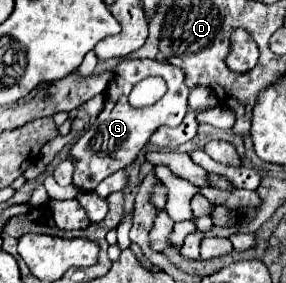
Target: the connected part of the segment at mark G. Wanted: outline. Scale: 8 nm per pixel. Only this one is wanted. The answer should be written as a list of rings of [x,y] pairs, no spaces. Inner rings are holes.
[[[137,58],[121,60],[113,80],[109,82],[109,86],[105,90],[105,104],[103,104],[101,114],[71,148],[71,156],[77,160],[73,184],[79,186],[81,190],[91,192],[103,178],[107,178],[109,174],[131,164],[159,126],[179,126],[183,122],[183,118],[189,110],[187,96],[189,96],[189,88],[185,84],[185,74],[181,68],[167,64],[167,62],[159,62],[159,60],[137,60]],[[147,76],[165,78],[167,94],[153,106],[133,108],[127,102],[127,96],[129,96],[131,88]]]

